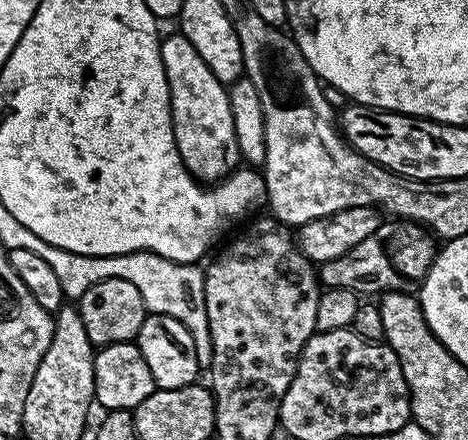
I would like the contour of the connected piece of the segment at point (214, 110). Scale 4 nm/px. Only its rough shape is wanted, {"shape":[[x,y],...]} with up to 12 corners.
{"shape":[[178,30],[159,45],[196,180],[241,164],[227,88]]}

